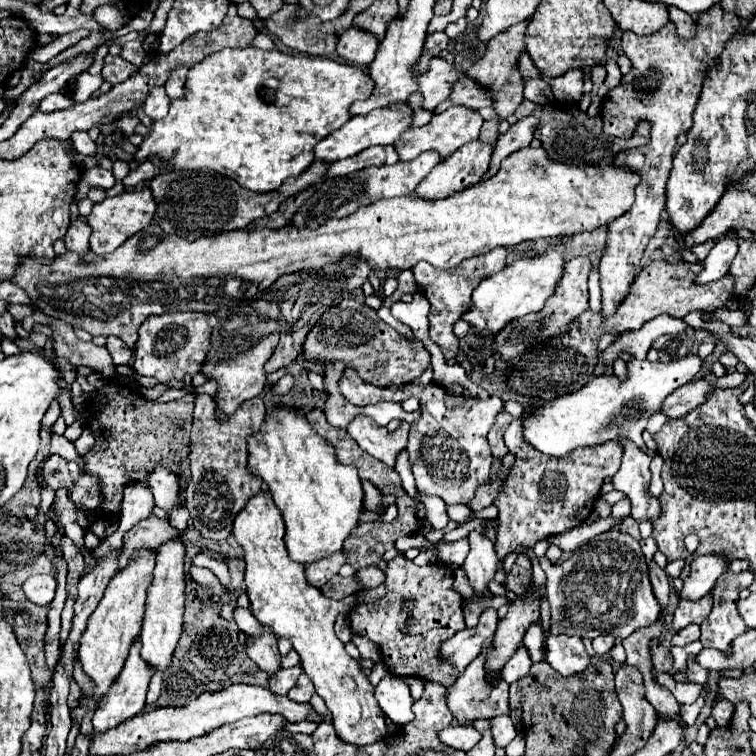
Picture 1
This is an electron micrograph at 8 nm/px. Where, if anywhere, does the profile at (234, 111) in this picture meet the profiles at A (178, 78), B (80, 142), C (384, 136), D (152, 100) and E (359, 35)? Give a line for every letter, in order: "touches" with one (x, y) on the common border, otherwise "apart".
A: touches (183, 87)
B: apart
C: touches (326, 137)
D: touches (167, 113)
E: touches (351, 63)

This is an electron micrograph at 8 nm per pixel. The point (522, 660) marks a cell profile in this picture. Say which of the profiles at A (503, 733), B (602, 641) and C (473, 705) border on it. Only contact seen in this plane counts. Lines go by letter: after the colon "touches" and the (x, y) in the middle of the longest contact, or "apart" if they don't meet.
A: apart
B: apart
C: touches (505, 680)

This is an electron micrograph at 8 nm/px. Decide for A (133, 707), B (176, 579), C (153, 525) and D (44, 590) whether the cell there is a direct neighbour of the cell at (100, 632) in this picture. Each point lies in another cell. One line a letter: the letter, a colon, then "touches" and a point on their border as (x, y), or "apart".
A: touches (121, 670)
B: touches (146, 592)
C: touches (135, 552)
D: apart

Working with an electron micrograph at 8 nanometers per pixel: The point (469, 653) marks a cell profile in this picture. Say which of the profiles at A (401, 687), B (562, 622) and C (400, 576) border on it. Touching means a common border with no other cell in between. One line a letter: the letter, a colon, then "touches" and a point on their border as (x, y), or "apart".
A: apart
B: apart
C: touches (446, 658)

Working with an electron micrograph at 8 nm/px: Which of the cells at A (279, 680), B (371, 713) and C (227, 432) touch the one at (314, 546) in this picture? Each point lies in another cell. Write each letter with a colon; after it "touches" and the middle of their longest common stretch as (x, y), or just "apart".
A: apart
B: touches (284, 529)
C: touches (247, 453)

